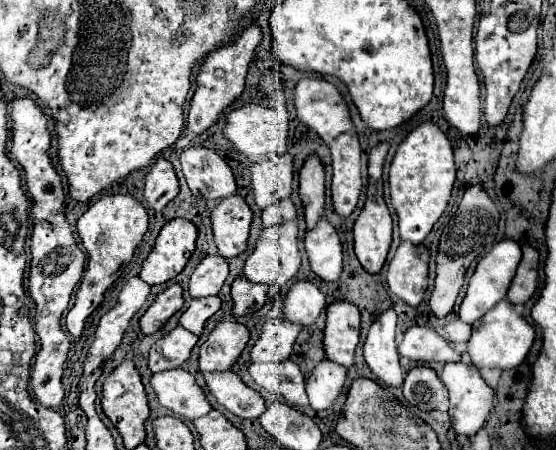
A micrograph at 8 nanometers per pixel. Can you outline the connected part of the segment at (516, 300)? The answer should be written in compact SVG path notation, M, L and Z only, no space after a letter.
M522 244L522 260L520 260L518 272L516 272L516 276L508 288L508 294L506 294L506 298L512 304L524 304L534 294L534 290L538 286L538 282L536 282L538 264L540 264L538 250L534 250L528 244Z

